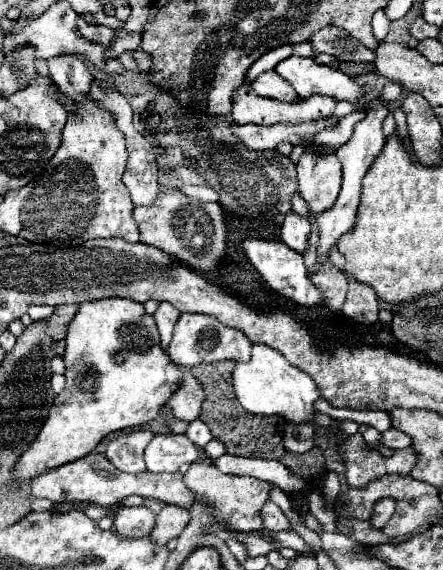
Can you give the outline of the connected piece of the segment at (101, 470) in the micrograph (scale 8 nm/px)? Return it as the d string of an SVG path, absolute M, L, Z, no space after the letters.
M89 453L83 459L77 459L65 467L57 467L57 471L49 471L41 475L33 485L33 499L47 497L51 501L73 501L73 503L95 503L95 505L115 505L123 501L129 495L139 495L143 499L155 499L165 505L177 505L183 509L191 509L195 503L199 503L199 495L193 493L181 473L151 473L143 471L137 475L129 475L123 471L117 471L105 455Z

